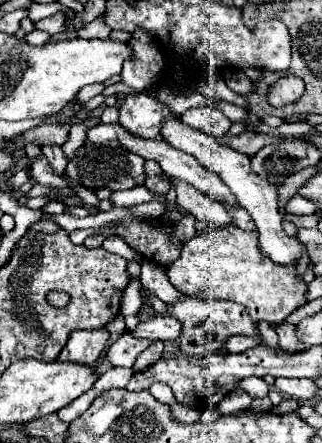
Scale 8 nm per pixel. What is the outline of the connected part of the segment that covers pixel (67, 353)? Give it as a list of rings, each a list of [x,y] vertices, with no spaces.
[[[78,329],[70,333],[68,345],[60,353],[60,361],[74,361],[82,365],[96,365],[100,353],[106,349],[110,333],[106,329]]]

